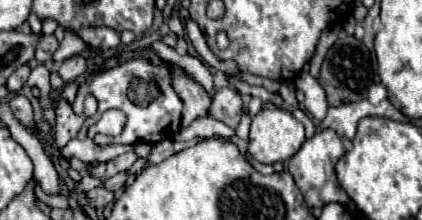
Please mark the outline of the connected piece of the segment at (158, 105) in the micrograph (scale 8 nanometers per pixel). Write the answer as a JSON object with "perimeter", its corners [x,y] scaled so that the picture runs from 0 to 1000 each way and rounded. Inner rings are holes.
{"perimeter":[[[329,264],[320,282],[287,282],[268,309],[258,309],[244,336],[230,336],[211,382],[192,382],[182,409],[178,455],[168,464],[173,509],[197,509],[197,455],[206,427],[220,427],[235,464],[235,509],[211,536],[206,555],[197,555],[182,627],[201,636],[211,573],[225,564],[239,518],[249,500],[263,491],[287,491],[301,518],[301,573],[291,591],[287,618],[263,627],[263,618],[239,618],[225,609],[220,645],[235,664],[249,655],[320,655],[320,645],[348,645],[348,655],[372,655],[391,627],[410,627],[424,600],[424,555],[429,555],[429,500],[434,500],[434,464],[424,464],[424,436],[415,427],[415,409],[405,409],[405,373],[396,373],[396,318],[386,318],[382,300],[348,300],[348,282],[329,282]]]}

